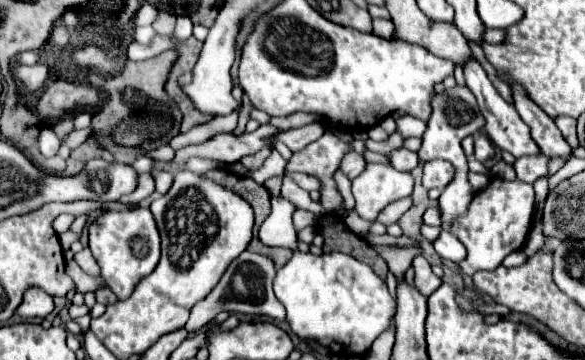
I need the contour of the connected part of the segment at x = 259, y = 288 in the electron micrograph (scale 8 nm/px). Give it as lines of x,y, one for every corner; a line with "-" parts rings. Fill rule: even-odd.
245,250
229,264
227,272
219,280
219,284
213,288
213,292
191,310
191,316
189,316
189,322
185,324
185,330
189,334
201,330
205,324
213,322
215,314
219,314
223,310
225,312
239,312
239,314
259,314
259,316
271,316
275,320
285,320
285,308
281,306
281,302
277,302
277,298
273,294
275,272
277,272
277,268
273,268
271,258
265,258
263,254
253,254
253,252

